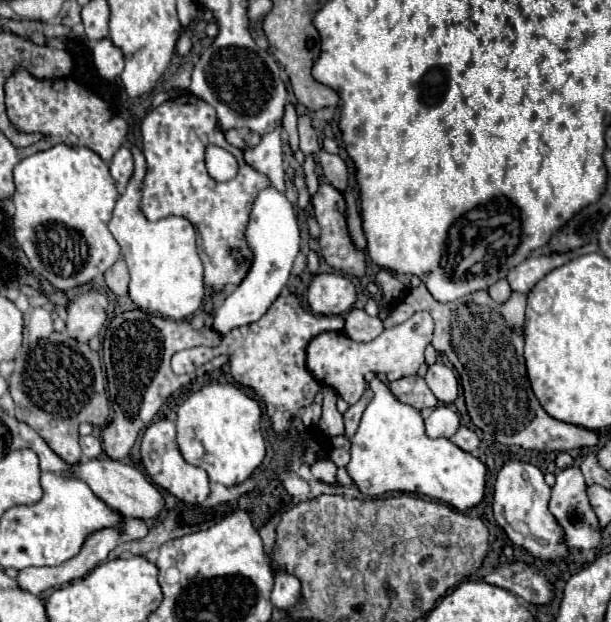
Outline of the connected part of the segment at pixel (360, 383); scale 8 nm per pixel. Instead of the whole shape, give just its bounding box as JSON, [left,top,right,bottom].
[307,312,433,406]

